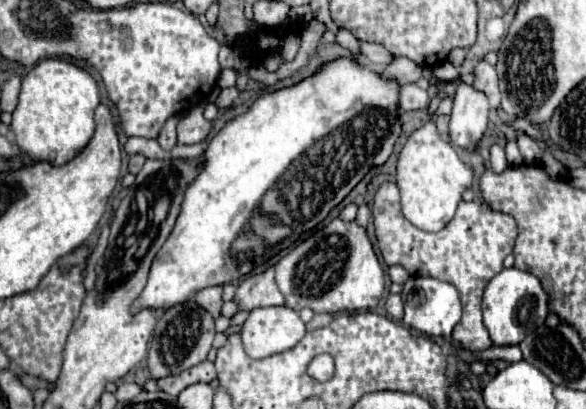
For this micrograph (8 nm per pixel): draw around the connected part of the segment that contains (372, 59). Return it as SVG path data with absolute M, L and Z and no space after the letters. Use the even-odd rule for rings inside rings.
M358 42L360 44L360 56L366 58L370 64L384 68L392 62L392 54L382 46L382 44L372 44L372 42Z

